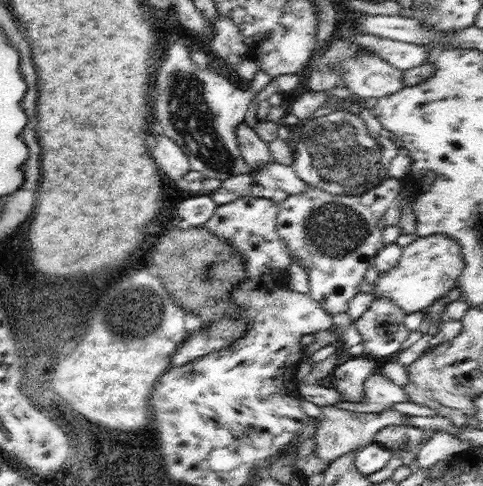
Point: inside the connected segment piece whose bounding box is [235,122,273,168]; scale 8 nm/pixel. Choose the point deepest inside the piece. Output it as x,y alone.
254,151

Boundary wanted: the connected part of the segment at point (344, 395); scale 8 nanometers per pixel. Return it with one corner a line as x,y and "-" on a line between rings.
361,356
361,358
351,358
343,364
339,364
333,370
335,376
335,388
341,394
341,402
353,402
361,404
365,398
365,380
369,380
375,374
375,360

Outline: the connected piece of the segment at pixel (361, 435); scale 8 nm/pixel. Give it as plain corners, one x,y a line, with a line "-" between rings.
335,404
333,406
321,406
319,408
319,418
317,418
317,430
313,434
317,458
323,460
325,466
329,466
339,456
345,456
347,452
351,452
355,448
363,448
367,444
373,444
375,436
381,428
403,426
407,418
413,418
413,416
409,416
405,412
399,412
399,410
393,410
393,408
389,408
385,412
375,412
375,414
367,414
367,412
359,414
359,412
349,412
349,410
337,408

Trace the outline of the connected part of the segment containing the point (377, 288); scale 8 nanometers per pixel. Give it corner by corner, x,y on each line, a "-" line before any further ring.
445,234
417,238
403,248
403,254
393,268
387,272
381,272
379,278
375,280
375,284
371,284
373,296
375,296
375,300
389,298
395,306
399,306
405,312
405,316
427,310
437,300
441,300
449,290
455,288
455,284
457,284
455,280
459,278
463,264
465,262
461,256
461,246
457,240
453,240

